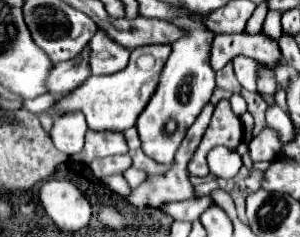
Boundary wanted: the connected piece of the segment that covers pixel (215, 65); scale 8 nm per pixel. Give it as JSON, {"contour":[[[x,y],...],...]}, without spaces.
{"contour":[[[262,33],[216,35],[212,41],[212,49],[210,49],[210,67],[214,71],[220,71],[230,59],[234,59],[234,55],[252,57],[270,69],[274,69],[282,59],[278,43],[274,43],[274,39],[266,39]]]}

